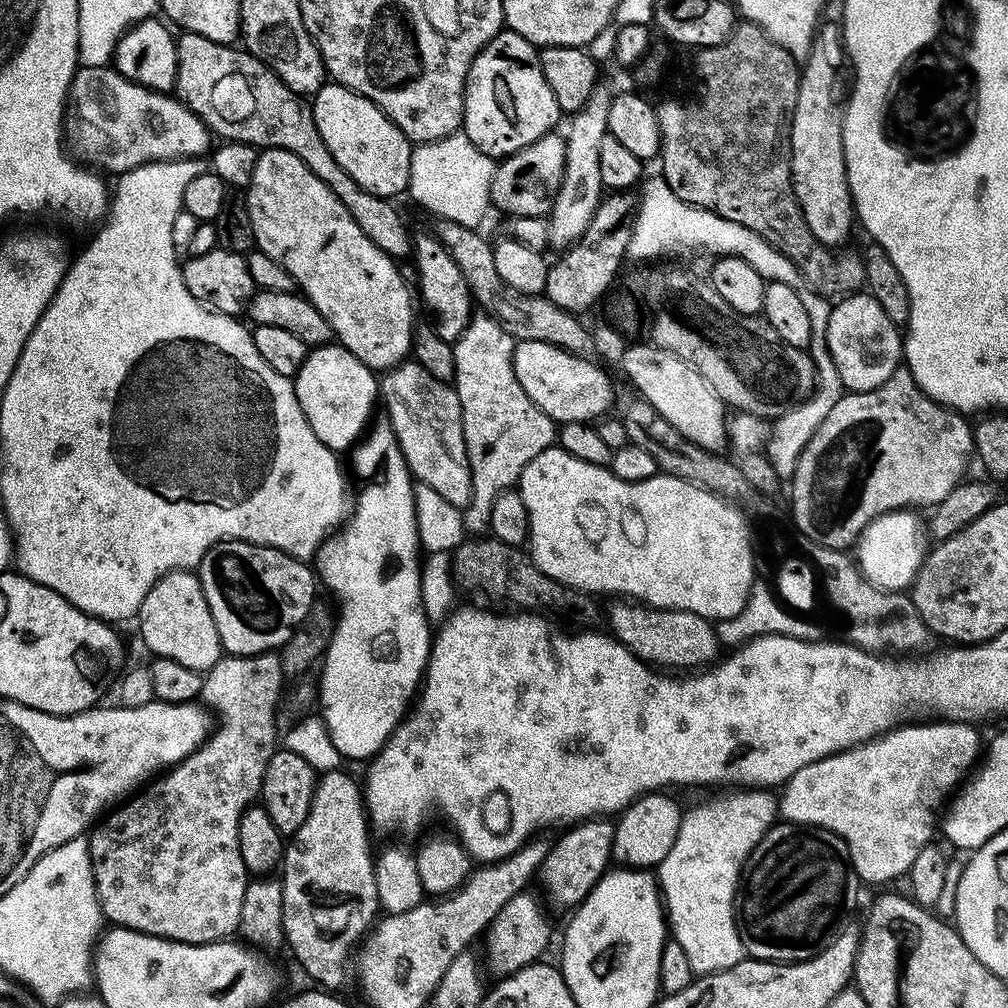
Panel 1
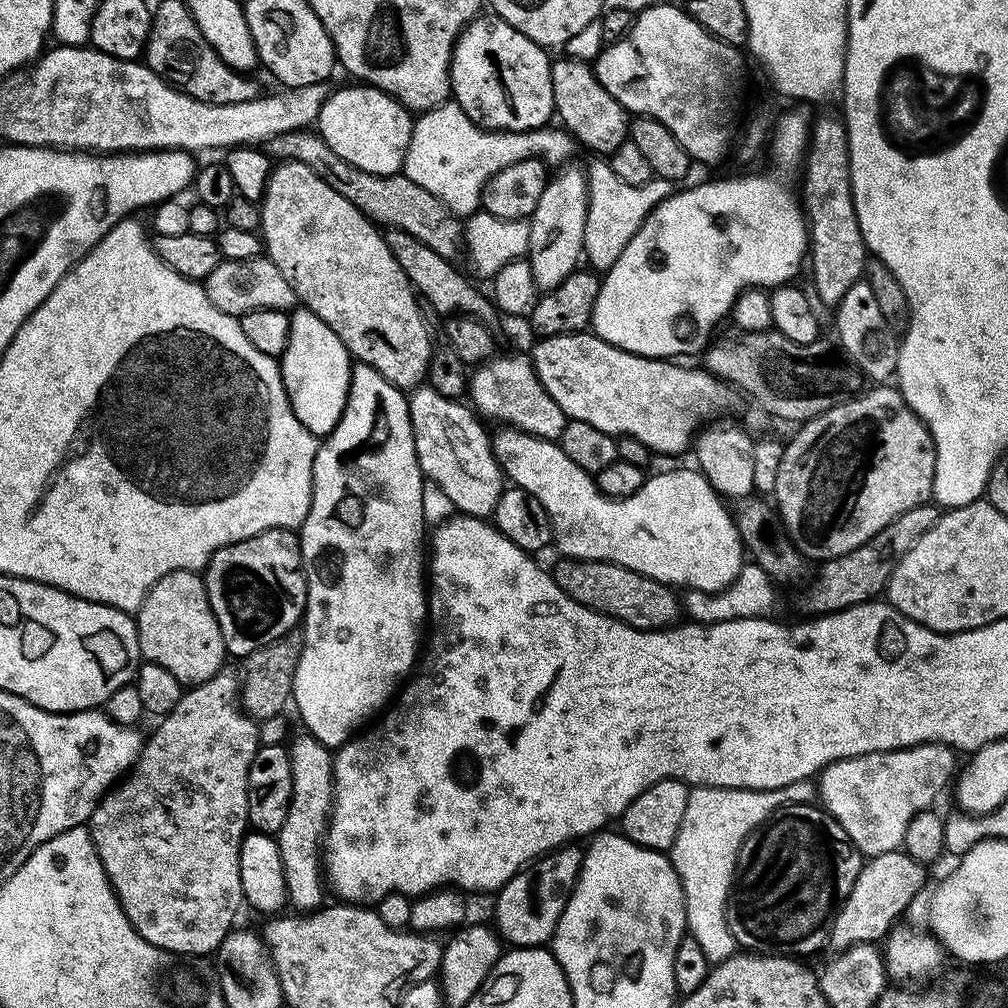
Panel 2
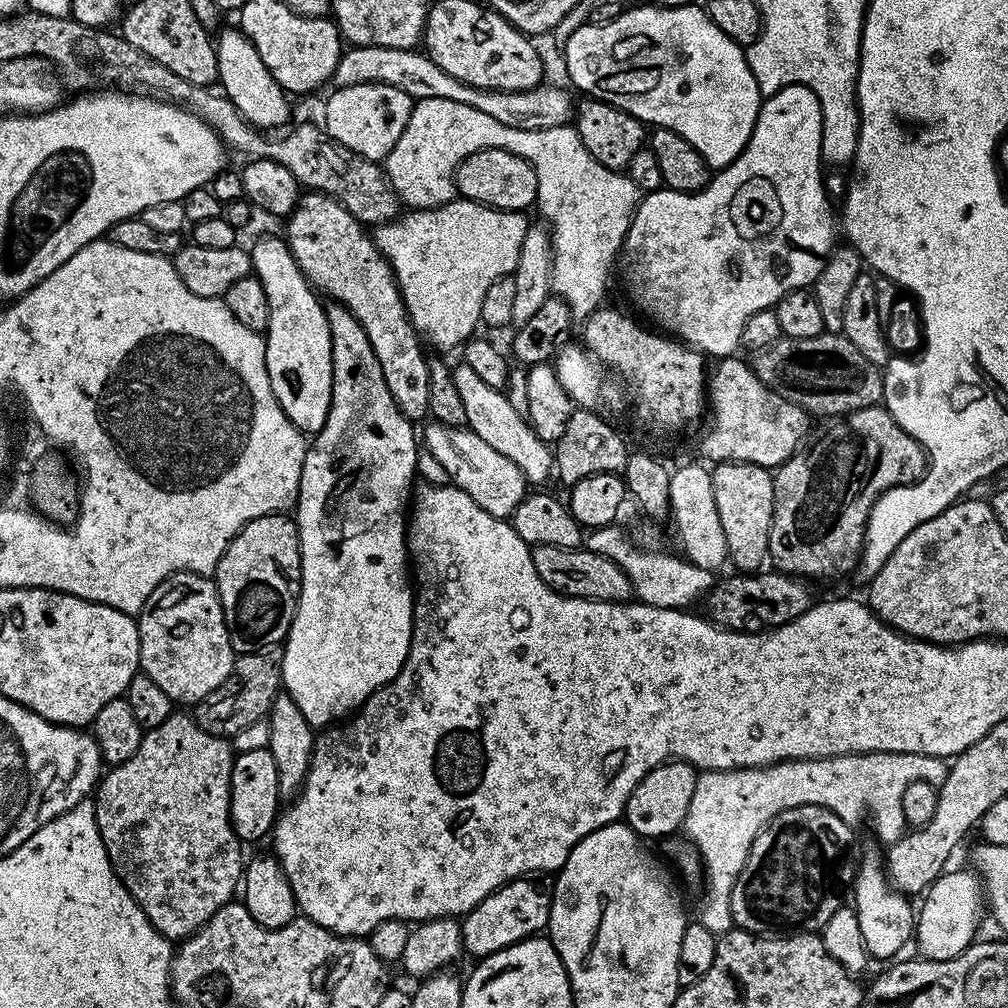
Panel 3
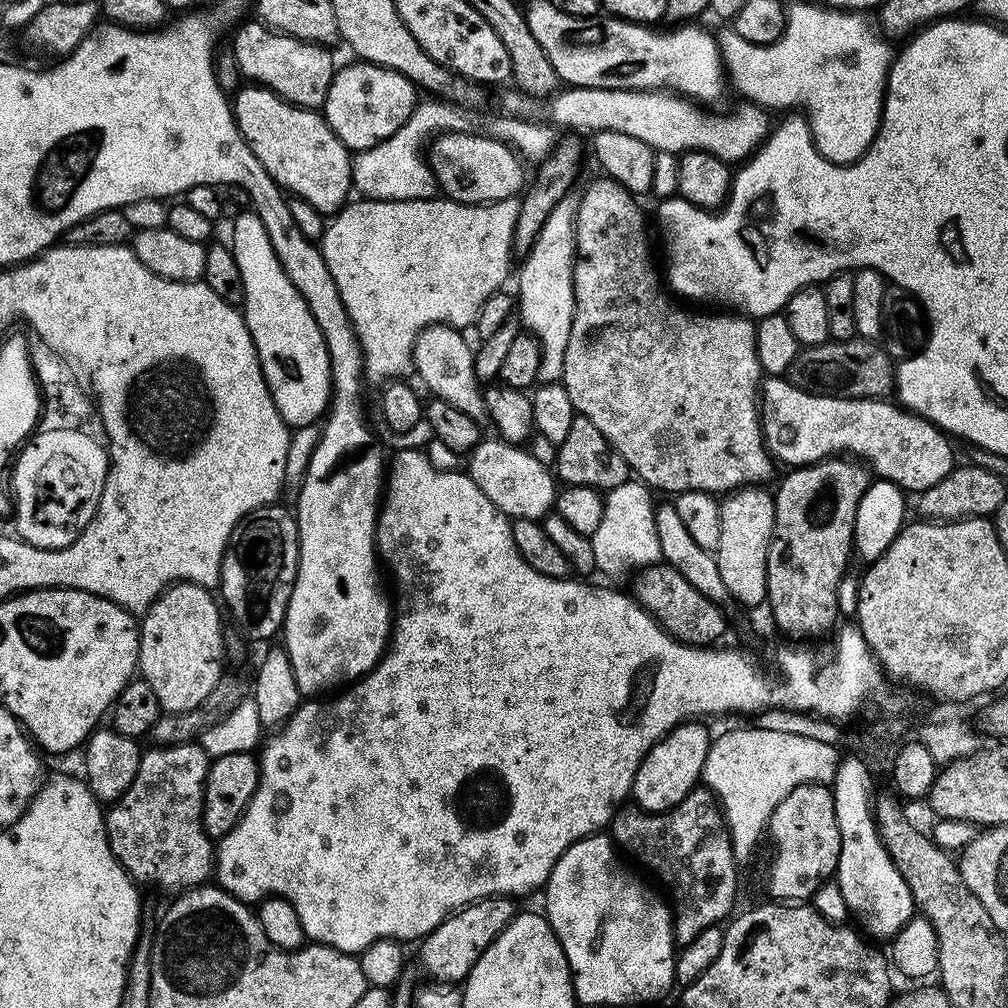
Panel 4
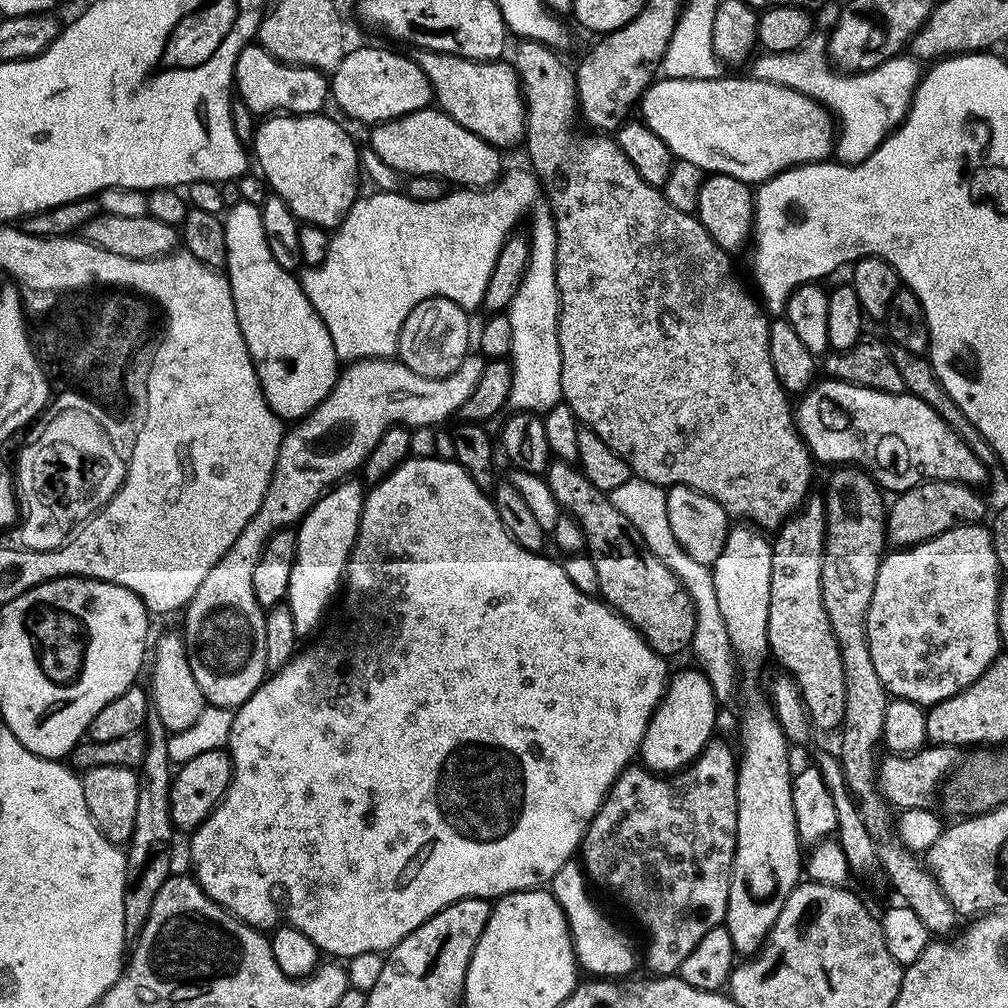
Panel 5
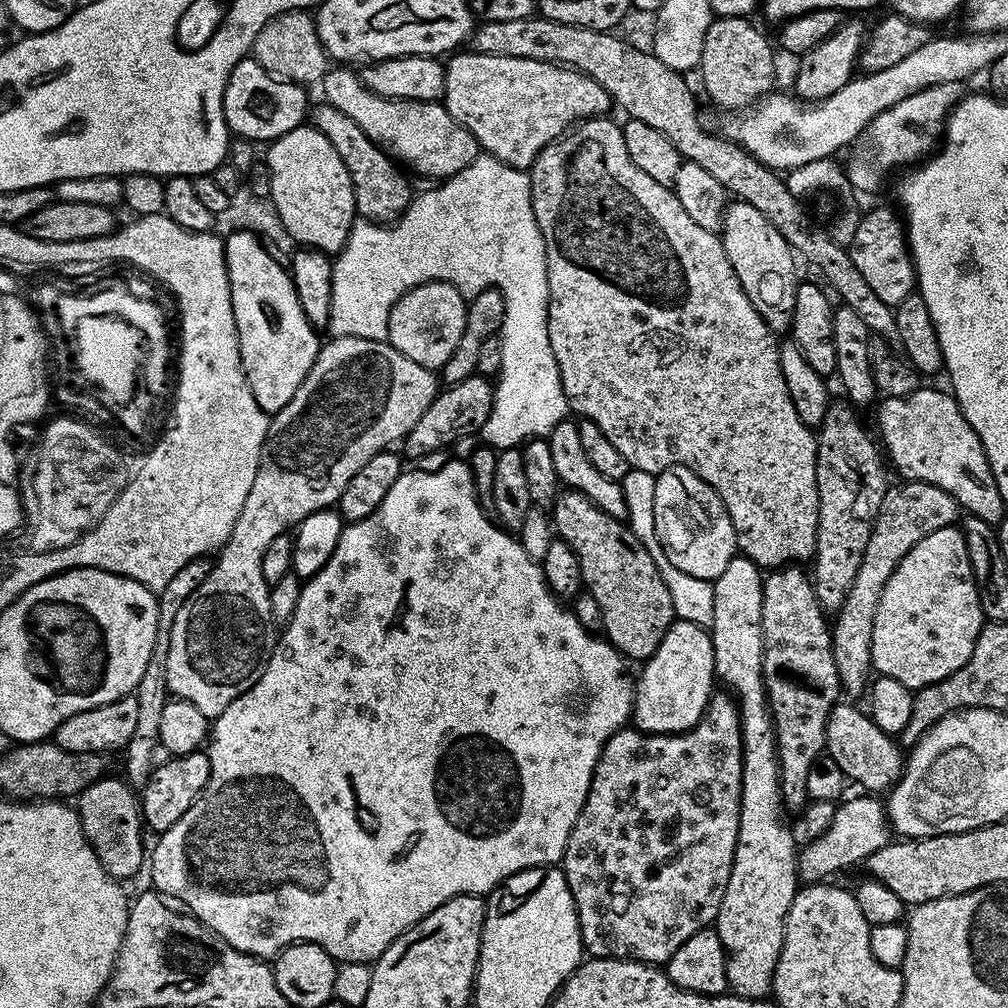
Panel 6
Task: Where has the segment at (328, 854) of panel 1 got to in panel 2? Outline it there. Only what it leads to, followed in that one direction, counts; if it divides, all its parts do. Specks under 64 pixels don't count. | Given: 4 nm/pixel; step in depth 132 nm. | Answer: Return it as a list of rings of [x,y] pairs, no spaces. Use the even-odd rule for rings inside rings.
[[[310,734],[303,735],[293,735],[287,745],[292,775],[292,797],[286,822],[282,822],[282,830],[275,837],[275,841],[280,847],[291,907],[294,906],[296,908],[293,909],[308,914],[325,903],[325,889],[322,887],[322,841],[332,810],[333,753],[325,744],[318,742],[318,738]]]

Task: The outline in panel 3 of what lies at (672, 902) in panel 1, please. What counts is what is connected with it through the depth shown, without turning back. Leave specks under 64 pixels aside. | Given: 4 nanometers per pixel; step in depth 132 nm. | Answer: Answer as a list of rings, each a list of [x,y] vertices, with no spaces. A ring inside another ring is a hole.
[[[855,752],[854,754],[846,754],[845,756],[831,756],[830,758],[822,758],[821,760],[784,760],[781,764],[768,764],[765,768],[731,768],[725,772],[705,772],[701,771],[696,777],[696,785],[694,786],[694,798],[690,798],[690,810],[684,819],[683,831],[686,833],[687,839],[692,841],[692,845],[698,850],[700,860],[704,864],[704,880],[708,884],[708,893],[704,896],[704,905],[700,908],[699,923],[706,926],[706,930],[717,934],[732,931],[734,925],[732,922],[732,911],[730,910],[730,894],[734,890],[734,882],[738,878],[738,874],[742,874],[742,866],[746,866],[746,858],[750,854],[750,846],[754,846],[754,838],[758,838],[758,834],[766,827],[769,822],[778,814],[782,814],[786,810],[790,810],[794,806],[822,806],[826,810],[830,810],[834,814],[838,814],[838,818],[842,818],[842,822],[858,826],[864,818],[864,808],[872,811],[872,816],[876,819],[876,836],[881,840],[884,846],[898,842],[906,834],[906,825],[904,815],[902,814],[902,790],[906,790],[906,786],[910,786],[910,782],[930,782],[930,786],[940,789],[946,782],[950,764],[945,757],[927,756],[926,754],[906,754],[905,752]]]

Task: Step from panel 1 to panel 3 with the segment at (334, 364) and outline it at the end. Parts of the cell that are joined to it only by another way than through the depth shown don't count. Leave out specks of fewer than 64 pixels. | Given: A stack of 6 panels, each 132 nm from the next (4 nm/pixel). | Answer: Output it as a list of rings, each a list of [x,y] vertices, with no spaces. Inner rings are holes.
[[[264,236],[250,248],[250,255],[252,272],[270,302],[270,322],[263,337],[266,374],[270,374],[274,398],[293,426],[305,434],[318,433],[332,401],[332,347],[325,305],[320,305],[321,297],[296,265],[287,239]]]

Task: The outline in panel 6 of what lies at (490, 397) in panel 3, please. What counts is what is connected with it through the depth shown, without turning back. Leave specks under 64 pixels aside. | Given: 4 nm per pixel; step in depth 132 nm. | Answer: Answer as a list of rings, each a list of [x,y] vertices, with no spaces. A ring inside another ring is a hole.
[[[431,280],[428,284],[420,284],[410,289],[392,308],[391,314],[388,315],[387,341],[399,352],[406,354],[406,358],[433,370],[443,369],[446,358],[450,358],[450,354],[454,354],[458,346],[458,338],[462,338],[467,313],[466,298],[455,286],[441,280]]]

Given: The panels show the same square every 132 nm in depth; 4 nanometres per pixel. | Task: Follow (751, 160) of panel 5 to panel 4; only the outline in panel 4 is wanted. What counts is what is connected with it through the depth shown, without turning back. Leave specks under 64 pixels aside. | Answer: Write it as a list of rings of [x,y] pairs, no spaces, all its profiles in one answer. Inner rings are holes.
[[[568,86],[557,91],[547,104],[547,119],[553,125],[578,128],[582,132],[588,132],[587,134],[595,134],[602,130],[618,130],[622,134],[630,134],[633,138],[646,142],[646,146],[655,148],[657,152],[709,152],[725,162],[741,159],[739,150],[728,145],[731,140],[749,139],[749,149],[755,150],[768,139],[770,131],[769,113],[759,104],[740,102],[733,112],[728,112],[725,116],[711,116],[700,109],[703,107],[699,103],[667,90],[633,92],[631,88]]]

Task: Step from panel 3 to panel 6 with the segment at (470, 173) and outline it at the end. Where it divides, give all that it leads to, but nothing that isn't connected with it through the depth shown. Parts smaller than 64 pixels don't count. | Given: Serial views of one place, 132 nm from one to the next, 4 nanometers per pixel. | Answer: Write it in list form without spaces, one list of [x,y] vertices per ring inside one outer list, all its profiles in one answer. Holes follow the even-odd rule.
[[[332,66],[320,81],[319,91],[324,91],[323,99],[332,104],[346,118],[354,118],[358,126],[375,142],[383,152],[401,165],[413,168],[424,176],[447,178],[458,174],[478,155],[478,145],[474,134],[459,124],[444,108],[443,103],[430,100],[392,100],[379,96],[365,86],[363,79],[356,76],[351,67]]]

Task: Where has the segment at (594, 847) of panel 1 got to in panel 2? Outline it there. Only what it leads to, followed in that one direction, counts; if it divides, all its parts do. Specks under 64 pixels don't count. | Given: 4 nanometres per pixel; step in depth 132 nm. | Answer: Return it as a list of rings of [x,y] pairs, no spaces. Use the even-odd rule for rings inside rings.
[[[561,846],[504,883],[503,888],[495,893],[496,909],[492,916],[496,919],[495,931],[505,945],[539,948],[551,941],[556,933],[558,918],[562,918],[562,910],[566,910],[566,902],[574,890],[583,861],[584,853],[579,847]]]

